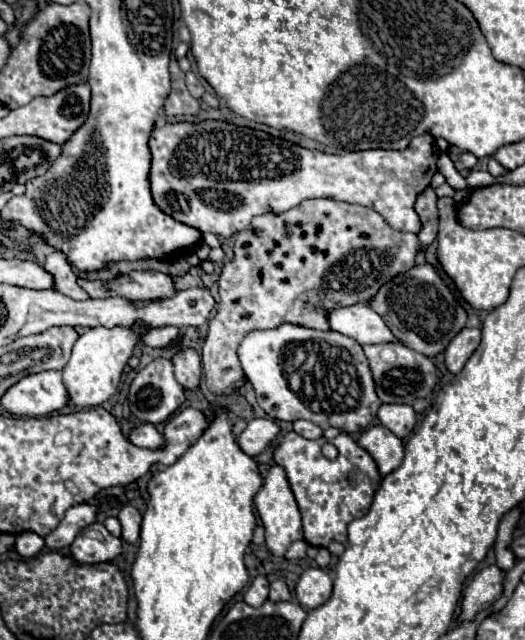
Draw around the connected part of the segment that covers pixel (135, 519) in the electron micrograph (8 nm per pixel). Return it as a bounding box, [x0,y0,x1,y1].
[117,504,141,542]

